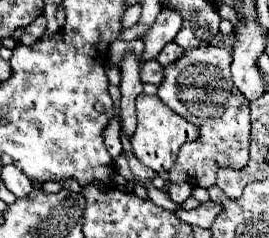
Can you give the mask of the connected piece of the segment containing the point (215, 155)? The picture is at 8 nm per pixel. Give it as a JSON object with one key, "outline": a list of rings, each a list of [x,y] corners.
{"outline":[[[193,48],[185,52],[175,64],[169,64],[165,68],[165,78],[159,84],[159,98],[179,116],[183,116],[187,122],[199,128],[199,138],[195,142],[185,144],[179,150],[175,168],[169,170],[171,182],[189,182],[191,186],[209,188],[215,184],[215,174],[219,166],[231,166],[231,168],[243,168],[249,160],[249,136],[251,136],[251,120],[249,120],[249,100],[245,100],[243,94],[235,88],[231,80],[231,52],[225,48]]]}

